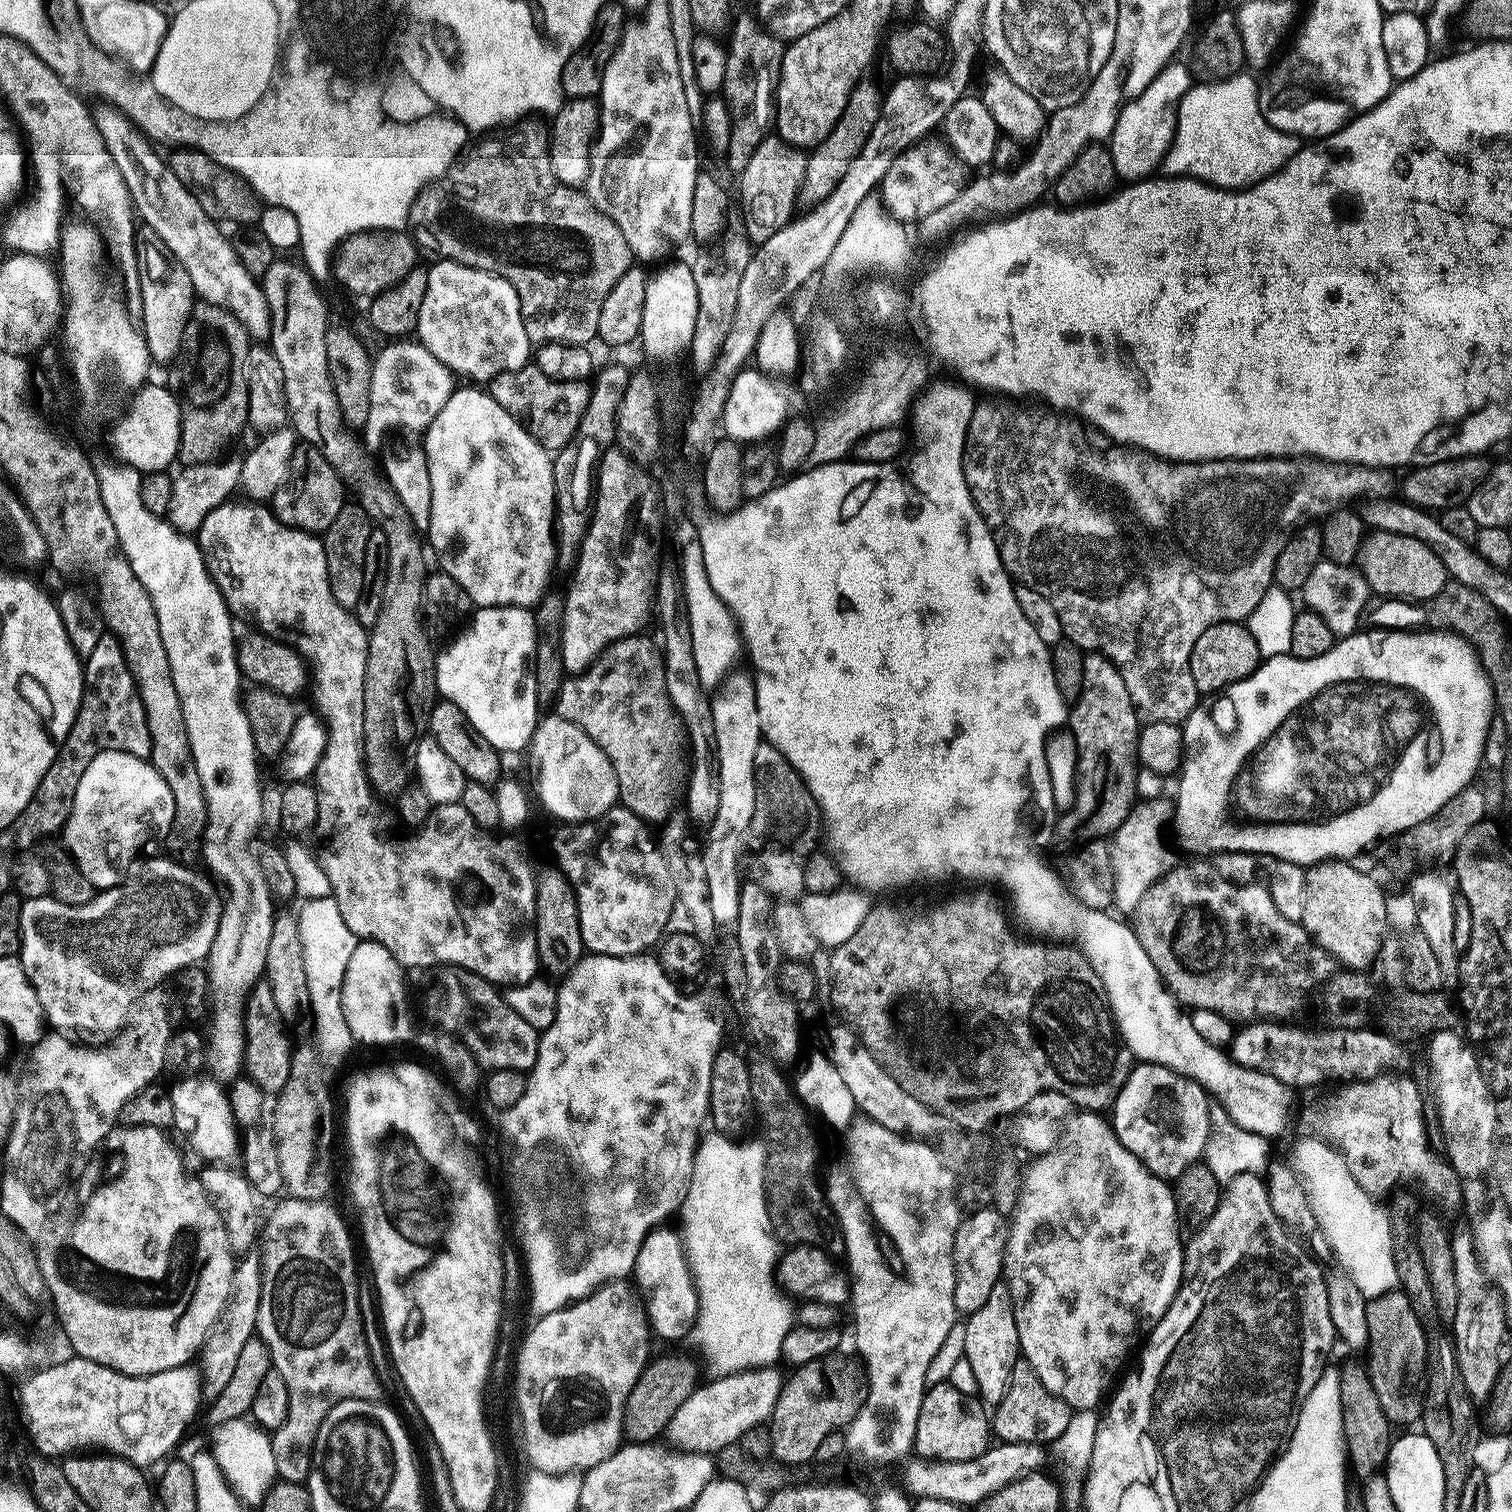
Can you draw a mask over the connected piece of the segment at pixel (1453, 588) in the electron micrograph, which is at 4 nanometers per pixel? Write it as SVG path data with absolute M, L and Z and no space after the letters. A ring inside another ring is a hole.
M1449 582L1444 585L1442 595L1432 600L1412 603L1407 600L1393 600L1384 598L1380 605L1372 612L1372 620L1380 630L1443 630L1455 634L1459 639L1467 642L1480 667L1488 675L1493 687L1501 687L1504 671L1508 668L1508 660L1504 657L1504 628L1502 617L1482 594L1470 590L1470 586Z

